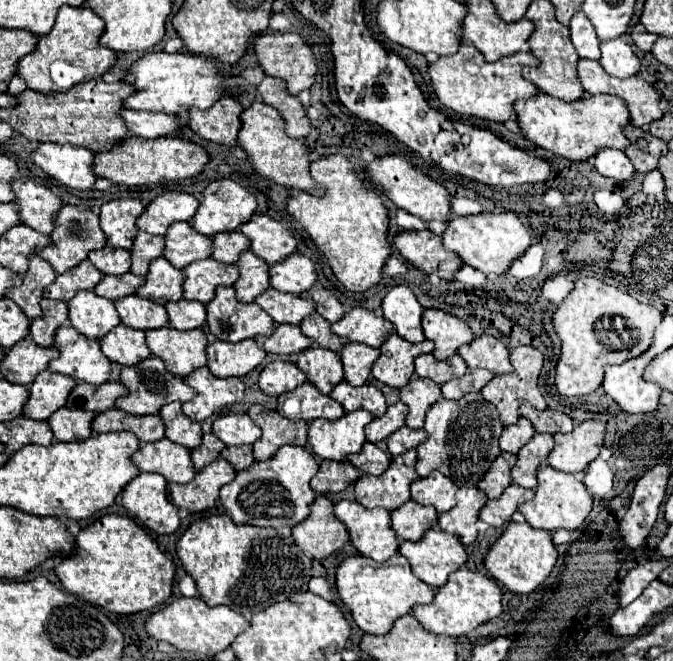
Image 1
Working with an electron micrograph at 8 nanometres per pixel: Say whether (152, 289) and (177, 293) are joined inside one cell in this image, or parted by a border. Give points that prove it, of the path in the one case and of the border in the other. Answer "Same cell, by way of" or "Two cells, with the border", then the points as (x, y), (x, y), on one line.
Same cell, by way of (165, 291)

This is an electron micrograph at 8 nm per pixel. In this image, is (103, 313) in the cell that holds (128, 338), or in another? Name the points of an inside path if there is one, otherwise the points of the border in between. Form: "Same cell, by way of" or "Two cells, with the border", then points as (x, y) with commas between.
Two cells, with the border (100, 340), (103, 337), (105, 337), (107, 333), (110, 333), (112, 330), (114, 330), (115, 327), (118, 327), (122, 324)

